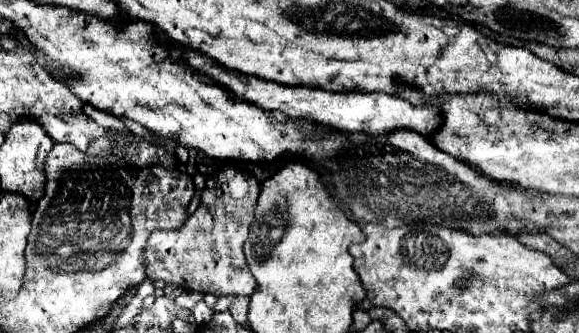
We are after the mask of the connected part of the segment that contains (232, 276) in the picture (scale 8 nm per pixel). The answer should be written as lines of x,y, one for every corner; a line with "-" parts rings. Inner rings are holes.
247,169
219,171
209,175
197,211
179,229
155,231
143,249
147,277
163,279
187,291
223,295
251,295
255,279
243,257
243,243
253,221
253,207
259,195
259,181

